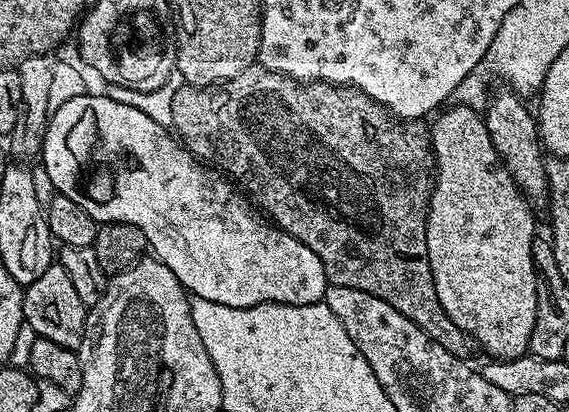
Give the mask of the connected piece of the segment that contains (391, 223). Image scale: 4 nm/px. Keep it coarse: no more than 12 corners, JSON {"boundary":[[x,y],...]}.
{"boundary":[[259,63],[172,128],[439,347],[431,129]]}

